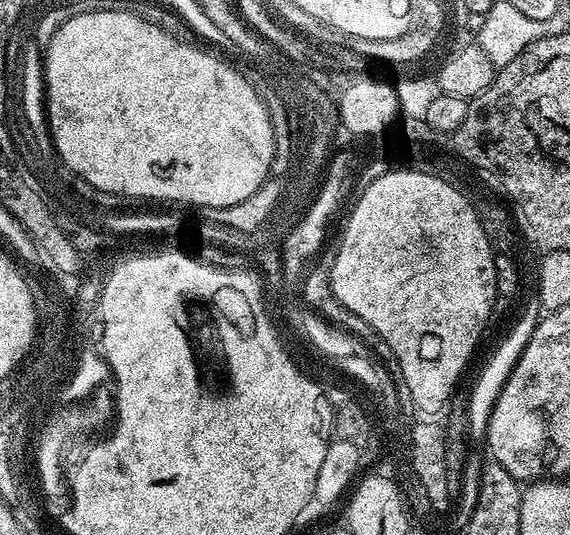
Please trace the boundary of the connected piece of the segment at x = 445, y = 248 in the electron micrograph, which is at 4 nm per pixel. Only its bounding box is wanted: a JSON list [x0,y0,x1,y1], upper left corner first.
[331,167,497,415]

